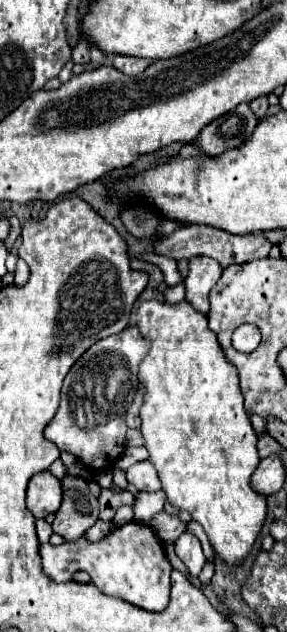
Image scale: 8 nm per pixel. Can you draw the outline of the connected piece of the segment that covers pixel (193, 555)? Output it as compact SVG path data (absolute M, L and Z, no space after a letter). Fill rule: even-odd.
M183 533L177 541L175 541L175 553L177 557L187 565L189 573L193 577L199 575L201 567L205 565L205 555L203 555L203 549L201 549L201 543L199 539L193 535L193 533Z

